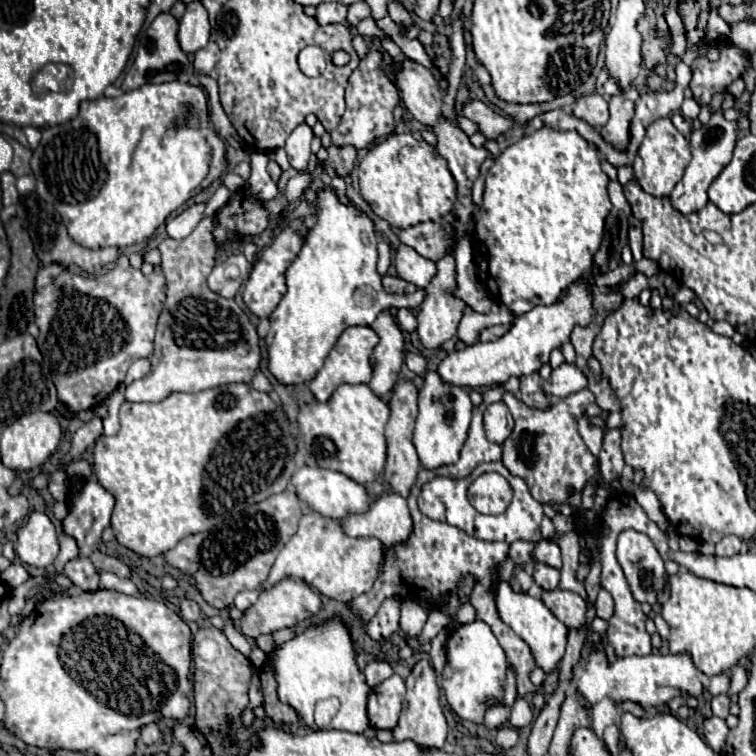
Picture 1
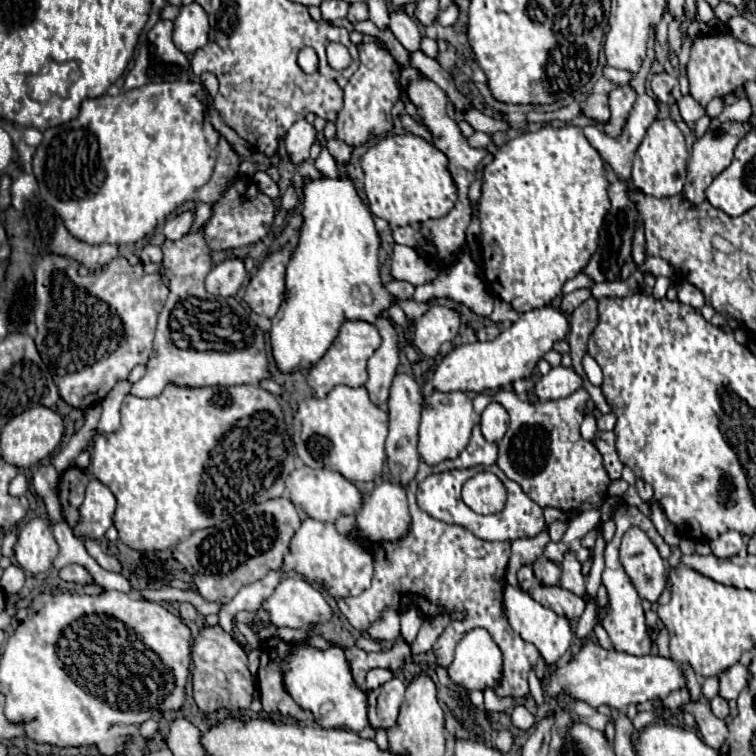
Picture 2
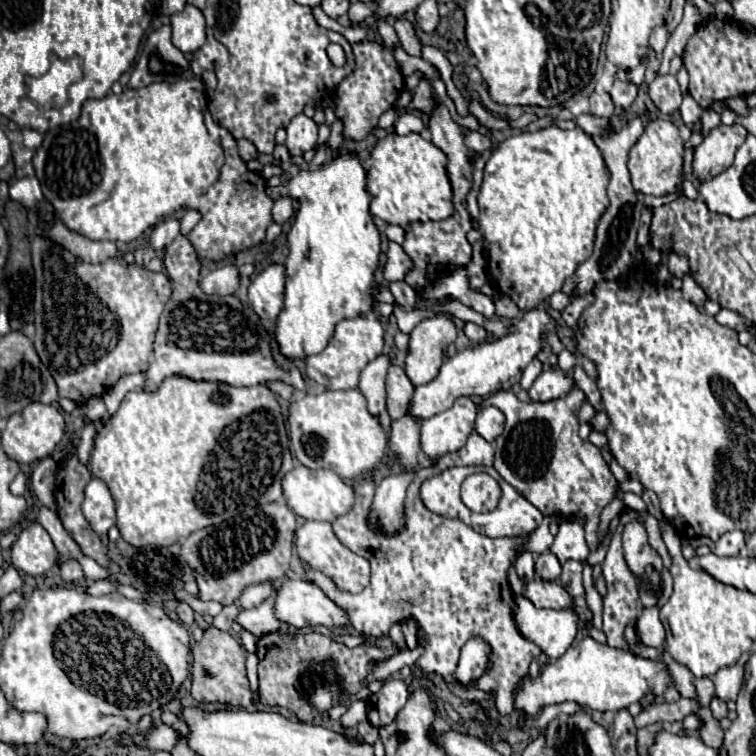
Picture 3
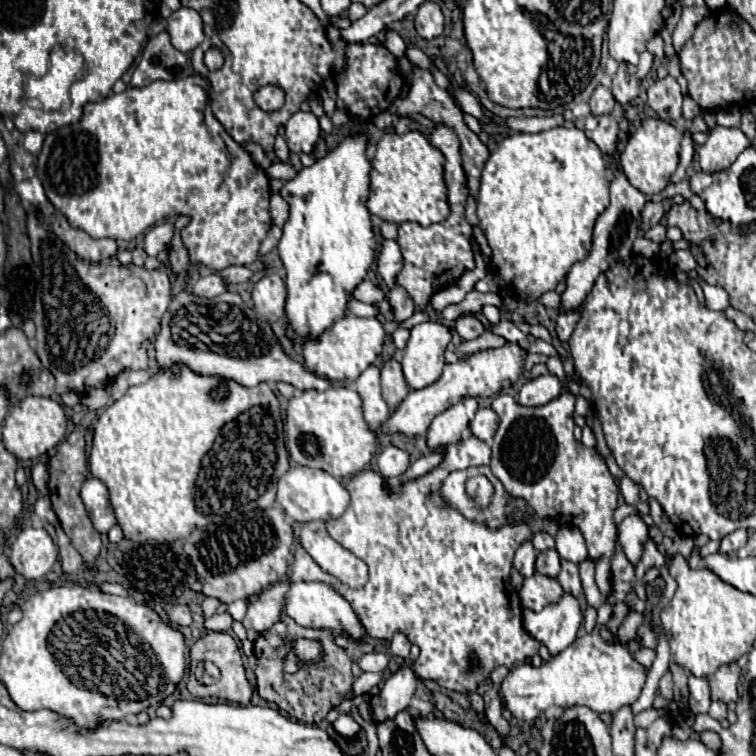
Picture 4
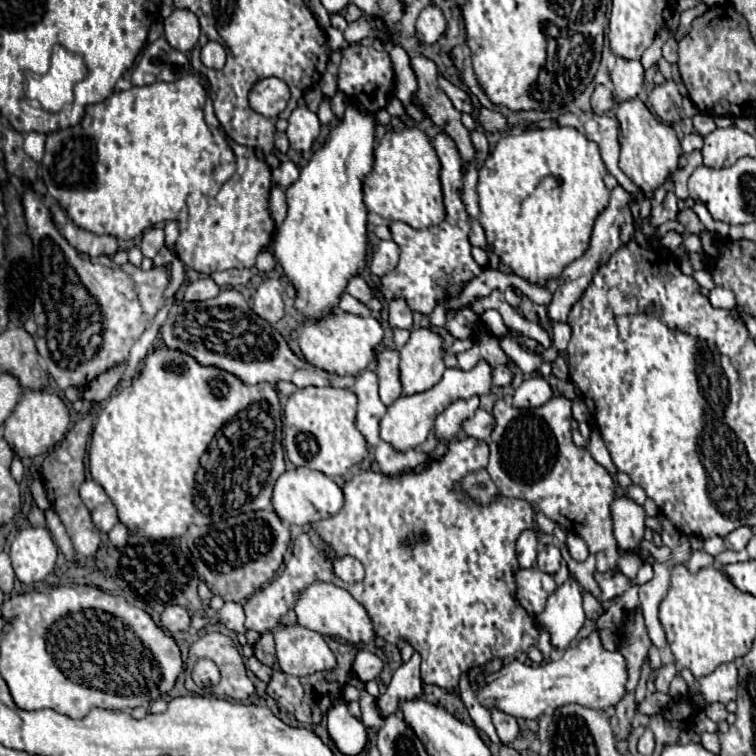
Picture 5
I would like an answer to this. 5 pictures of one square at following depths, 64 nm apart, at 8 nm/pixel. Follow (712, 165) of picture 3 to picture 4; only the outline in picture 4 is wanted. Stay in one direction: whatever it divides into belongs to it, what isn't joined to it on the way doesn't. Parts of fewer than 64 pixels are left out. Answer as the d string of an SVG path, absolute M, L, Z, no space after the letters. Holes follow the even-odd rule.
M716 126L704 146L698 148L700 168L704 172L720 172L750 146L750 138L740 128L722 128Z

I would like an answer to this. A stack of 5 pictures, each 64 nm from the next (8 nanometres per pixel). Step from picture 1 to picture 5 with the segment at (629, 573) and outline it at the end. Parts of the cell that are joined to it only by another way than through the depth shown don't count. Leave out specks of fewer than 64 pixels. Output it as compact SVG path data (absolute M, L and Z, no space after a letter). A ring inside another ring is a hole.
M626 494L614 496L610 504L612 522L614 522L614 536L618 546L626 552L636 552L638 544L644 536L644 508L636 504Z

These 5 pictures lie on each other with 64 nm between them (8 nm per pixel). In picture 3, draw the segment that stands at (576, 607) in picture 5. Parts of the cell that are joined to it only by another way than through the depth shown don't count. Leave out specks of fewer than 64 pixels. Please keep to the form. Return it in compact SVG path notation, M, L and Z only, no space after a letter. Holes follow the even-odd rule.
M516 596L514 618L522 636L538 644L552 660L560 658L576 638L578 614L574 608L534 610L530 614L530 602L524 596Z

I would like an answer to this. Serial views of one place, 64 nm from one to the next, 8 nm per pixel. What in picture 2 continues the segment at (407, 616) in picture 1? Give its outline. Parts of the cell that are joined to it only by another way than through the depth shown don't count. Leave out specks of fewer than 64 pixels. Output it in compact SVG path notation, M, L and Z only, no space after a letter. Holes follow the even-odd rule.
M408 608L408 610L404 610L402 614L400 614L400 624L402 624L402 638L408 642L408 644L412 644L414 642L414 638L416 638L416 634L418 634L418 630L420 630L420 626L422 626L422 616L420 616L420 612L416 610L416 608Z

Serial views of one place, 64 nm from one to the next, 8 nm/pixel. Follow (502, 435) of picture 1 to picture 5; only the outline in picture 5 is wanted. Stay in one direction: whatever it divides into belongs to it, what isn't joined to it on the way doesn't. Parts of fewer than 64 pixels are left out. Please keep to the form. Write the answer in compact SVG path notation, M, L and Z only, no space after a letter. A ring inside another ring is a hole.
M476 410L476 414L468 420L464 420L464 424L462 424L462 430L468 436L478 438L478 440L486 440L490 436L492 428L494 428L494 418L492 418L492 414L488 414L484 410Z

